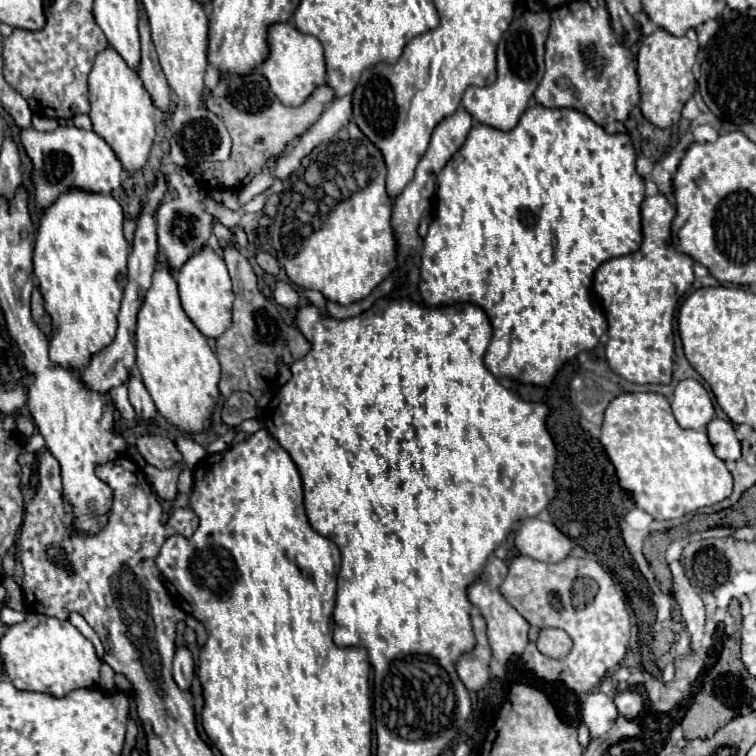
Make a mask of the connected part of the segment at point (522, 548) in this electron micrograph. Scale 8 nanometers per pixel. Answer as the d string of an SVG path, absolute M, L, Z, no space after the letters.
M527 518L519 522L515 546L521 554L539 562L561 562L571 556L575 548L575 544L563 532L539 518Z

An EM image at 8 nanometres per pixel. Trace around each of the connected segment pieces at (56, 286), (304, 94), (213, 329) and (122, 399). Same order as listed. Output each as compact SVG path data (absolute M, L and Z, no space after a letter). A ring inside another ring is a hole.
M69 190L43 212L35 242L33 266L35 276L39 278L45 310L51 316L49 358L55 364L67 370L83 370L93 354L113 342L121 296L127 284L127 254L127 240L123 238L123 210L113 196Z
M273 24L269 28L269 58L261 64L261 72L285 106L301 106L317 86L325 84L323 48L315 36L301 34L291 24Z
M205 246L199 254L191 256L185 262L185 266L179 270L175 280L179 286L179 298L185 314L205 338L217 340L219 336L223 336L225 330L233 326L231 308L233 308L235 294L231 290L231 278L227 274L225 262L209 246Z
M123 382L121 386L111 388L111 390L109 390L109 396L111 396L111 402L113 402L113 406L117 408L117 412L119 412L125 420L133 420L133 418L135 418L135 412L133 412L133 406L129 404L127 392L129 392L129 386L127 386L127 382Z

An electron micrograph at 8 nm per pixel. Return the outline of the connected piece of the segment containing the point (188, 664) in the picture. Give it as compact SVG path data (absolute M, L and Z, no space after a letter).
M177 648L173 660L173 678L181 690L191 688L193 672L195 672L195 662L191 658L191 652L187 648Z

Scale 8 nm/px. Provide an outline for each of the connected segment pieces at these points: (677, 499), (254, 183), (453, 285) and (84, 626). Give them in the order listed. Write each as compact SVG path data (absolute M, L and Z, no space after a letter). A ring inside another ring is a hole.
M627 392L627 394L621 394L621 396L613 398L613 400L609 402L607 410L605 410L605 420L603 420L603 426L601 426L601 444L603 444L603 448L605 448L605 452L607 452L607 456L609 456L609 460L611 460L613 466L615 466L619 486L625 488L625 490L633 496L637 508L641 508L641 510L645 510L647 514L651 514L655 520L683 518L683 516L689 514L689 512L695 512L695 510L699 510L699 508L703 508L703 506L713 506L713 504L717 504L717 502L721 502L721 500L725 500L725 498L729 498L731 492L733 492L733 478L731 478L731 472L725 468L725 462L719 460L719 458L715 456L713 446L709 444L709 438L707 438L707 426L705 426L703 430L685 429L693 428L681 428L681 426L677 424L677 420L675 420L673 412L671 412L669 400L667 400L663 394L657 394L657 392L643 392L643 394L641 394L641 392Z
M271 160L265 168L263 168L263 172L261 174L257 174L241 192L239 192L239 200L245 204L245 202L249 202L251 198L255 198L257 194L261 194L261 192L265 192L271 184L273 184L273 178L271 178L271 168L273 168L273 162L275 160Z
M531 106L523 112L519 124L511 132L501 132L491 126L479 124L471 128L465 144L453 160L437 176L437 208L429 232L421 248L419 266L419 292L427 306L455 306L455 304L475 304L485 310L491 326L493 338L485 352L485 364L495 378L511 378L523 384L551 386L559 368L573 360L579 352L591 350L599 344L601 336L607 332L607 320L603 312L593 302L593 274L595 270L611 258L631 254L641 246L641 202L645 198L645 182L635 170L635 150L627 134L607 134L601 126L591 122L583 112L561 108L551 110L545 106Z
M71 614L69 616L69 622L87 638L87 640L91 640L91 644L95 646L95 652L97 652L97 656L103 660L103 656L105 656L105 648L103 648L103 642L99 640L99 636L95 634L95 630L79 616L79 614Z

